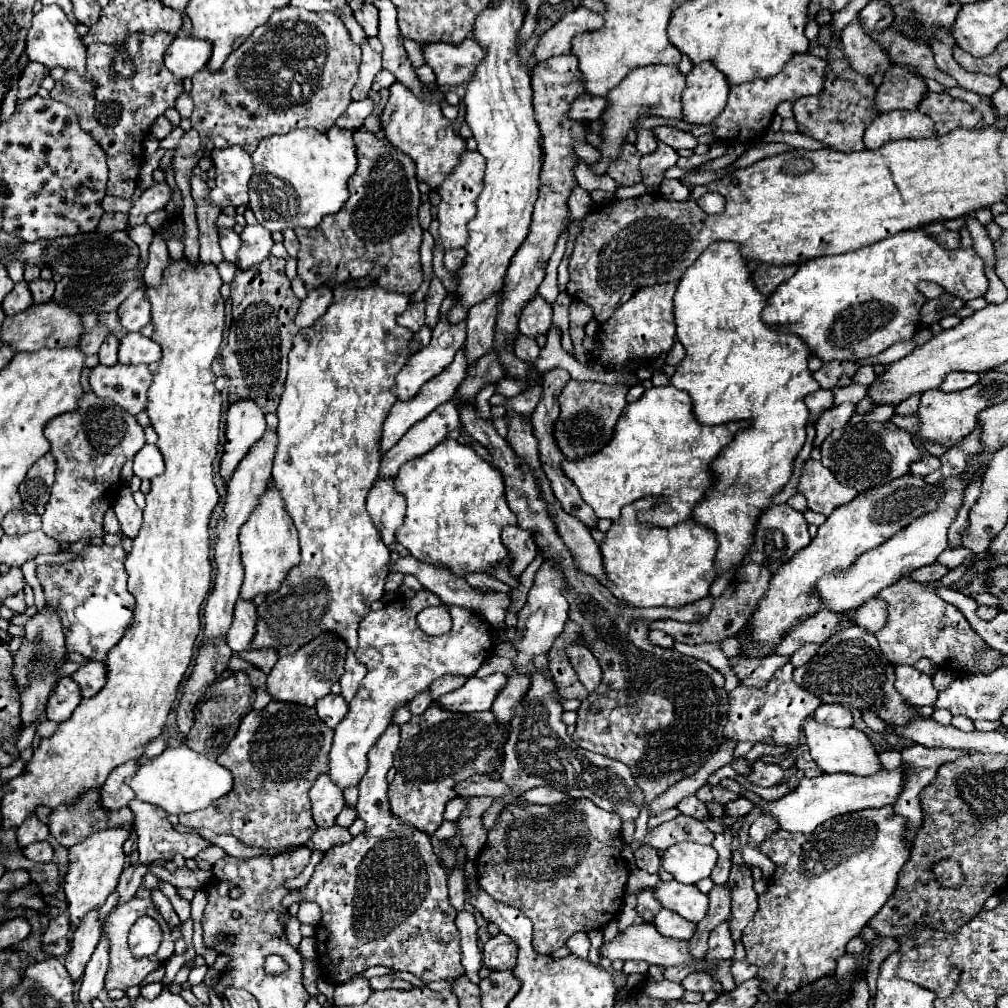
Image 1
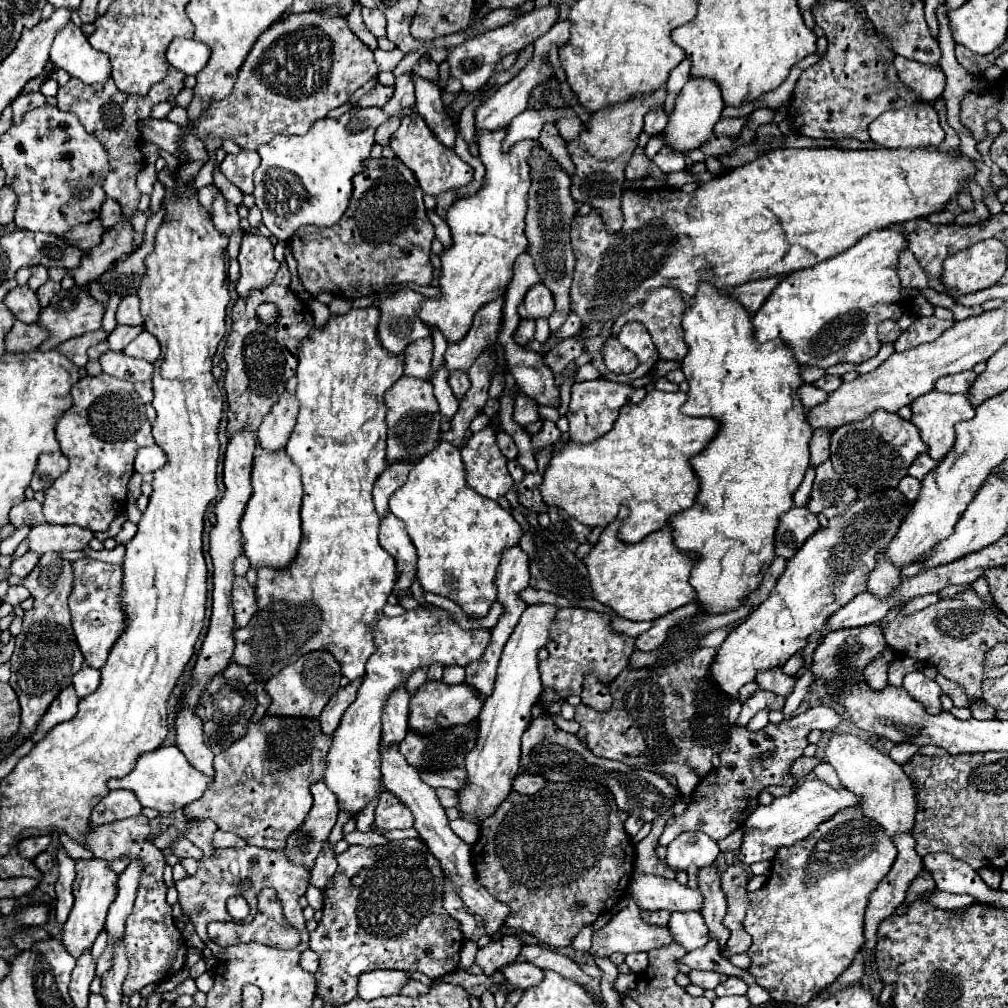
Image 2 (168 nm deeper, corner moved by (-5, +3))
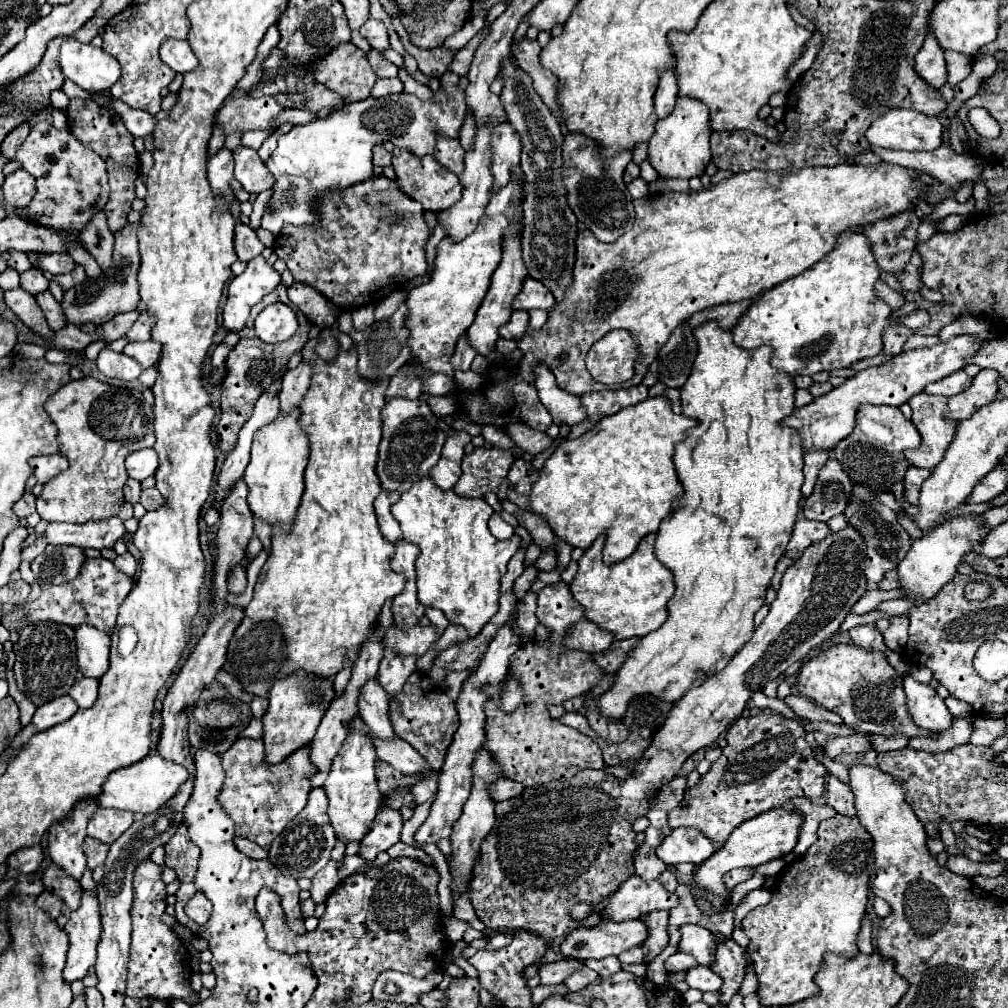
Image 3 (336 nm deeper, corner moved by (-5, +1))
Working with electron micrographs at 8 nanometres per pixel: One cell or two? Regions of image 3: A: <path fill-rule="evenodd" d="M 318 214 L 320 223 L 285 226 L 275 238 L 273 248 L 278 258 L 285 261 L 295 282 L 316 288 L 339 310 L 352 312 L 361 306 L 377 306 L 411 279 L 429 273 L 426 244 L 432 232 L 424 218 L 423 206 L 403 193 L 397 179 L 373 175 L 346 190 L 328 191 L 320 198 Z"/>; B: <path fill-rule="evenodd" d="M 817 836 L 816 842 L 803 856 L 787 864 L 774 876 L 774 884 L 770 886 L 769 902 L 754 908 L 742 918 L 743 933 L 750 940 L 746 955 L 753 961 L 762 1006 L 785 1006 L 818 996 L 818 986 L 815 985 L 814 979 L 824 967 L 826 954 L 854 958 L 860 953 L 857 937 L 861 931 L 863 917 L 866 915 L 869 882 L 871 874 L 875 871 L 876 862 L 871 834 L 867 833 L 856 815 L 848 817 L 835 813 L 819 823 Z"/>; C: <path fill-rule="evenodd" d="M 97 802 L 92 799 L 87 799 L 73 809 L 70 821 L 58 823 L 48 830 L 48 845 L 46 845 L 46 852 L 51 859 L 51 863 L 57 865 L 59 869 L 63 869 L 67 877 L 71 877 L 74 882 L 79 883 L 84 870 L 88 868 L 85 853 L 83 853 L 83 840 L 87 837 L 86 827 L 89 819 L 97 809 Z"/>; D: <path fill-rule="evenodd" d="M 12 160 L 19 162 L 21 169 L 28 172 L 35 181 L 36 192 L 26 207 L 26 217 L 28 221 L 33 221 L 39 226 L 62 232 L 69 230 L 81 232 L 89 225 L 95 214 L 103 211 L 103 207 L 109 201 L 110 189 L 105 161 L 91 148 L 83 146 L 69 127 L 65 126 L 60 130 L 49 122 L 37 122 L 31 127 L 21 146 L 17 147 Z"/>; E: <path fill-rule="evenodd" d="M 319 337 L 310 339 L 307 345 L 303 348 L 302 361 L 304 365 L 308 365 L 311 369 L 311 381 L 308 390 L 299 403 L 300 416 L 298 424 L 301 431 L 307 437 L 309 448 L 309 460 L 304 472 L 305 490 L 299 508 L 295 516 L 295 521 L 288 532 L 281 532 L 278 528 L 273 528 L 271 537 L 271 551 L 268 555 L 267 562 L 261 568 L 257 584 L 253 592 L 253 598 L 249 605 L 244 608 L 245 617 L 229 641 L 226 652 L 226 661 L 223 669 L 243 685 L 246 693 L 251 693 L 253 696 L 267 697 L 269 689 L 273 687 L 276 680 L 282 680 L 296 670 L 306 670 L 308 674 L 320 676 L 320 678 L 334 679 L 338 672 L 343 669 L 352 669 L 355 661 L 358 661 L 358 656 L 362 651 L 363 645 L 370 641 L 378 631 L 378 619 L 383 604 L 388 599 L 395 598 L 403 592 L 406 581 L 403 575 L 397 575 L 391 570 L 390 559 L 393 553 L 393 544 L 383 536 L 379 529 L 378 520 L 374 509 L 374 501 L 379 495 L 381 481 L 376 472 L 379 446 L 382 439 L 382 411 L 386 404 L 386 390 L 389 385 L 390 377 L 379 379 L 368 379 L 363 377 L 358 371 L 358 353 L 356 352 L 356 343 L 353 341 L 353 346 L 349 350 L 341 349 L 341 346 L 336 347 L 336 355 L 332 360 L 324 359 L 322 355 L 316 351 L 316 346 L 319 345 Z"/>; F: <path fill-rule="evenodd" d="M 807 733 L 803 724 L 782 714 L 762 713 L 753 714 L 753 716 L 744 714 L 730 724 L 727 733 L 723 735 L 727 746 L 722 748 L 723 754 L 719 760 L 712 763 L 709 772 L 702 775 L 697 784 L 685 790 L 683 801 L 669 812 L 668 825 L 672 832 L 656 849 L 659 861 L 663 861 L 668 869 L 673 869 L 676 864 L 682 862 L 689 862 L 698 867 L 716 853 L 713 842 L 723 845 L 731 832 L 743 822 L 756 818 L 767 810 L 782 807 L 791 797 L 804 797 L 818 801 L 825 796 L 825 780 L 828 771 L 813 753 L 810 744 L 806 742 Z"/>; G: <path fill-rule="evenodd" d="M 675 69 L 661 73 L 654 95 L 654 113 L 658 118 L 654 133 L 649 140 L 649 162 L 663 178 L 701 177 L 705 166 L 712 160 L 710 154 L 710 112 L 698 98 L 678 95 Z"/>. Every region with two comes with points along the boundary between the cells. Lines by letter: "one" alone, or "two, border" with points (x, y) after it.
A: one
B: one
C: one
D: one
E: one
F: two, border (672, 831), (680, 826), (694, 827), (712, 842)
G: two, border (678, 95), (673, 109), (664, 118), (658, 120)

